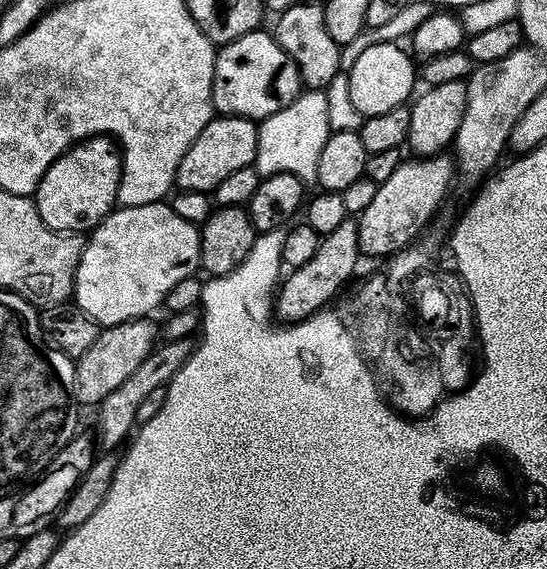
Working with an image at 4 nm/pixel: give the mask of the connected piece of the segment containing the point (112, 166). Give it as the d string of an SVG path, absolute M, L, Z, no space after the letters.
M97 134L66 152L41 176L34 192L33 201L41 220L49 228L68 232L90 232L116 209L119 200L119 185L123 175L121 147L114 138Z

